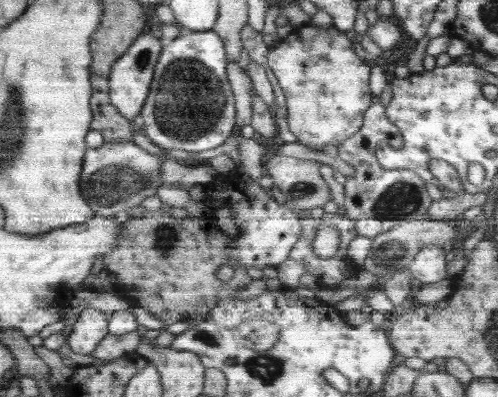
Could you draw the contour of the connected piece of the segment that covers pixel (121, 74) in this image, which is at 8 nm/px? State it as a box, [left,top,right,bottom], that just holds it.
[110,33,162,120]

